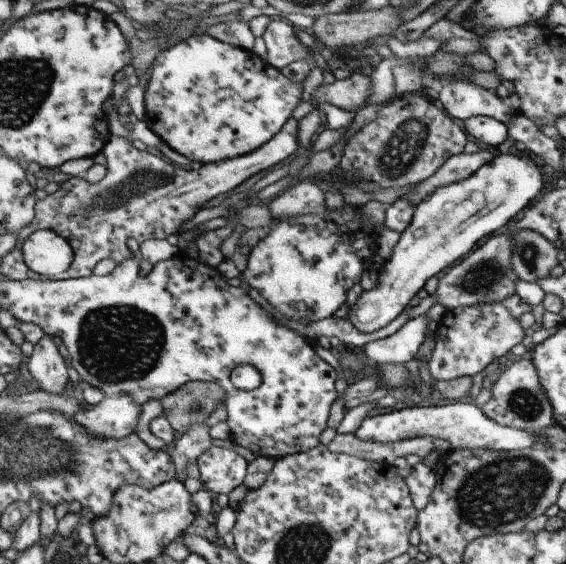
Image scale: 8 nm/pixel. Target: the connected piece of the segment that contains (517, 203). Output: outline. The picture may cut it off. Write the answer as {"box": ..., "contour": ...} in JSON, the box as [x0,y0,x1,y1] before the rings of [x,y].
{"box":[349,155,543,334],"contour":[[[500,155],[481,167],[477,173],[468,179],[440,186],[434,193],[425,197],[415,209],[414,219],[410,227],[401,235],[392,256],[385,263],[379,283],[371,290],[357,295],[357,304],[349,309],[349,321],[354,327],[365,334],[373,334],[389,326],[401,313],[409,307],[409,301],[425,287],[431,277],[445,273],[445,267],[459,261],[463,255],[468,255],[485,237],[503,233],[515,220],[515,217],[532,205],[535,197],[543,189],[543,173],[531,158],[517,155]]]}

